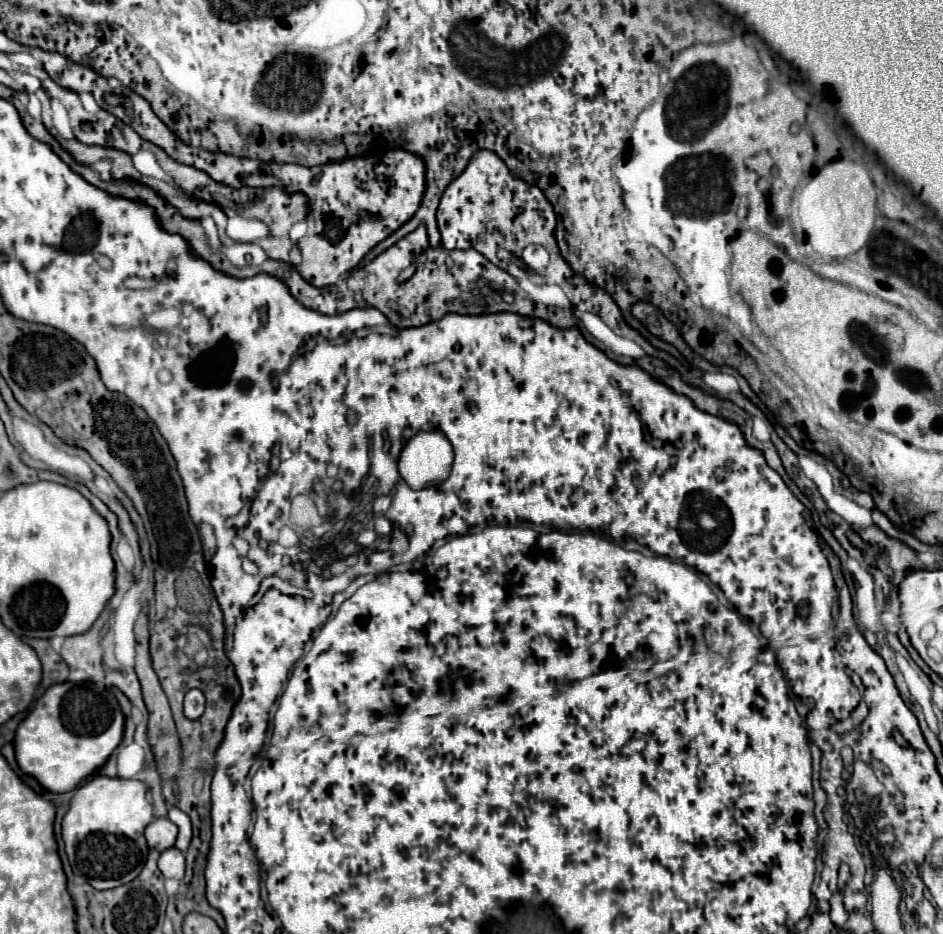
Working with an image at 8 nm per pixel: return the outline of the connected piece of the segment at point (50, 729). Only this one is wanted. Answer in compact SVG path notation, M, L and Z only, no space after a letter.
M89 681L51 685L15 731L15 759L45 789L53 793L73 791L83 779L105 765L123 739L123 727L125 715L107 687Z

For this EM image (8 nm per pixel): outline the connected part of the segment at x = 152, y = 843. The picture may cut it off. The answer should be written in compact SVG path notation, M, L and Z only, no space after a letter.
M159 817L153 819L147 829L145 829L145 837L149 847L157 849L157 851L165 851L169 847L175 845L177 839L177 825L171 823L167 817Z

